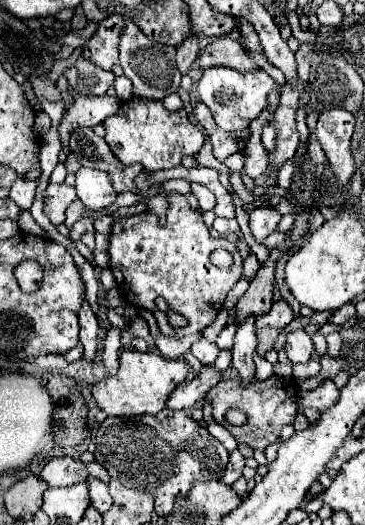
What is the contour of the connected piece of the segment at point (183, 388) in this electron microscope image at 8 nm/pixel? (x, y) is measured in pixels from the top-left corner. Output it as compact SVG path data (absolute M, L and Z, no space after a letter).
M204 366L198 378L182 382L180 386L176 386L174 394L170 394L170 398L166 402L166 408L186 410L186 408L194 406L198 400L202 400L208 394L208 390L218 382L220 376L222 374L216 372L212 366Z

